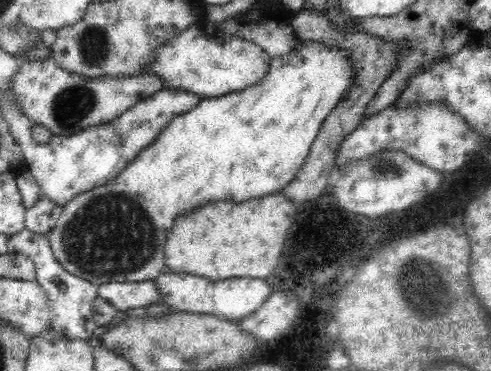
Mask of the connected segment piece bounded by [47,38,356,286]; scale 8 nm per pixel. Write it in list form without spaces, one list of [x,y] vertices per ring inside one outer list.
[[[298,38],[289,53],[271,58],[267,73],[254,86],[221,97],[201,99],[196,108],[186,114],[174,117],[168,123],[168,126],[158,134],[158,138],[150,146],[142,149],[142,152],[126,165],[121,174],[117,174],[116,178],[102,186],[77,194],[64,206],[63,212],[53,228],[54,230],[47,234],[49,245],[56,260],[69,274],[86,279],[98,286],[103,282],[142,282],[148,279],[154,280],[160,276],[165,264],[166,240],[172,230],[174,219],[178,216],[186,216],[186,214],[194,212],[196,208],[202,208],[202,206],[206,206],[210,202],[218,202],[218,200],[242,204],[242,202],[248,202],[248,199],[251,198],[260,198],[264,195],[277,193],[294,178],[308,156],[310,146],[312,146],[312,142],[314,142],[314,138],[320,130],[320,124],[336,108],[336,104],[350,92],[350,88],[356,82],[356,79],[352,79],[354,78],[354,67],[352,67],[351,59],[344,49],[338,49],[336,45],[328,45],[328,43],[322,41],[303,41]]]

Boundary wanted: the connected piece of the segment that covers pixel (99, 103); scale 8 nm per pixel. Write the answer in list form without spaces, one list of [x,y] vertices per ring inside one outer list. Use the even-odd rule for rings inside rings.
[[[52,56],[39,61],[20,61],[16,74],[12,76],[12,93],[14,93],[16,105],[20,107],[20,112],[24,113],[26,118],[32,121],[32,124],[46,126],[52,131],[53,135],[63,137],[72,136],[72,134],[76,134],[89,126],[110,122],[112,119],[124,114],[125,110],[128,110],[137,102],[147,99],[156,91],[162,89],[164,89],[163,82],[152,72],[142,72],[140,75],[131,77],[107,76],[86,79],[58,67]]]

